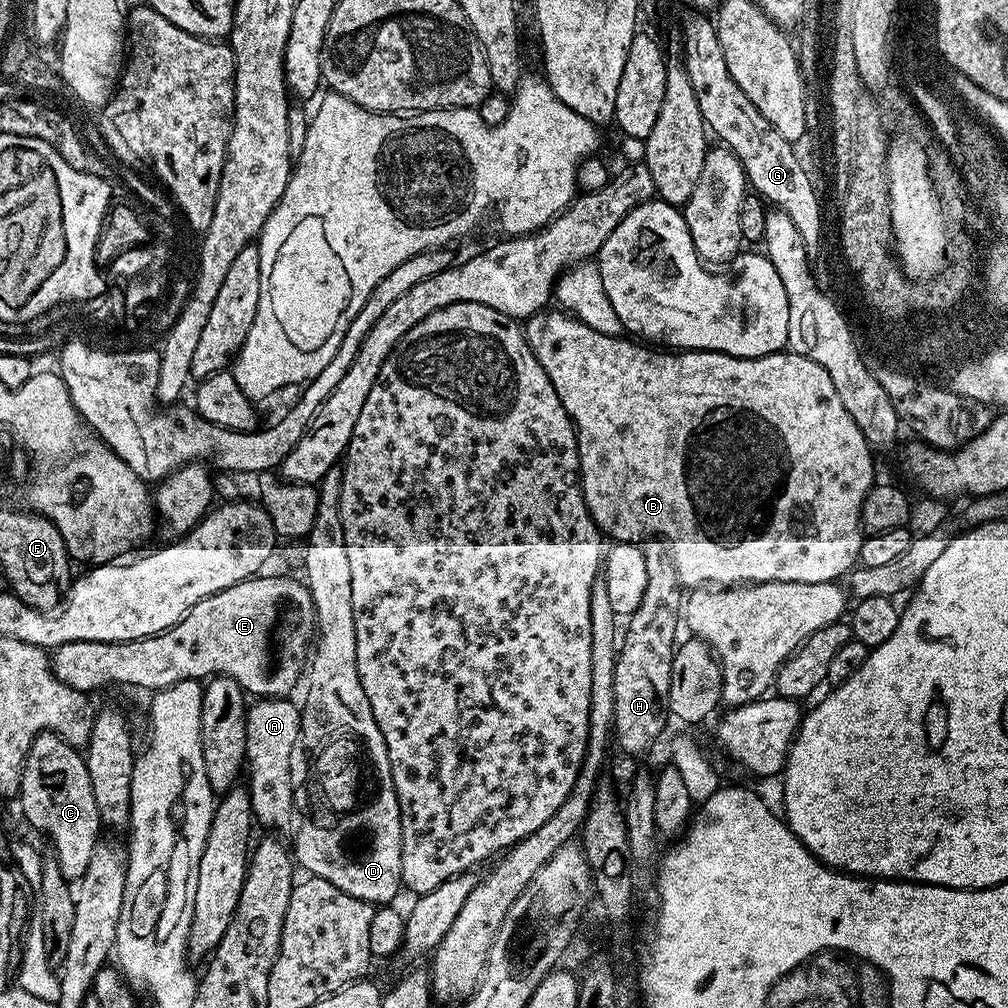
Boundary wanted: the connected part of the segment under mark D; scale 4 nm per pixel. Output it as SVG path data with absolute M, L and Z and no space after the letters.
M339 467L331 468L318 485L318 514L314 514L314 526L310 526L306 539L303 541L304 562L302 579L312 591L312 601L316 611L316 626L314 629L314 647L310 652L310 663L306 668L306 684L308 680L308 697L302 700L303 708L316 708L320 716L336 716L336 720L352 724L356 732L364 732L368 736L372 755L379 764L380 776L383 777L383 791L380 792L379 804L369 808L364 816L352 816L352 820L344 820L344 824L328 824L319 828L316 824L308 824L296 832L296 848L294 844L294 860L297 865L305 868L305 873L328 880L338 890L350 894L354 898L364 900L373 906L388 906L393 903L399 892L402 892L400 875L402 874L402 822L400 807L394 790L394 782L390 774L390 758L386 750L386 742L382 738L382 730L378 730L378 722L374 722L374 714L370 710L370 702L366 698L366 690L362 690L362 682L358 678L356 665L356 635L354 634L354 606L350 590L350 562L346 555L346 534L342 530L342 471Z

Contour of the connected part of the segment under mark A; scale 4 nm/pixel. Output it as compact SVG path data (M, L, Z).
M260 698L255 701L256 704L247 709L246 712L246 754L248 759L246 761L246 787L248 790L248 797L252 799L252 815L257 821L260 820L268 827L268 830L276 830L272 828L284 828L292 820L292 755L295 754L296 748L298 752L298 745L301 743L300 738L300 708L297 705L292 705L293 701L288 698Z

